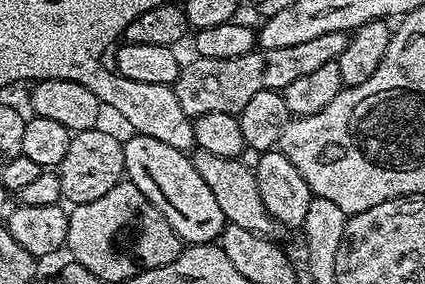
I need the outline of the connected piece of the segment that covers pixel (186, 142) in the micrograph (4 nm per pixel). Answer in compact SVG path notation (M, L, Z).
M101 62L94 69L84 71L84 79L79 81L100 100L103 108L115 111L126 118L126 123L131 132L156 137L156 141L164 141L164 145L172 145L172 149L190 153L195 150L194 145L194 121L191 115L184 113L180 101L176 101L173 86L147 89L141 83L125 79L123 75L111 73L104 75L104 67Z

